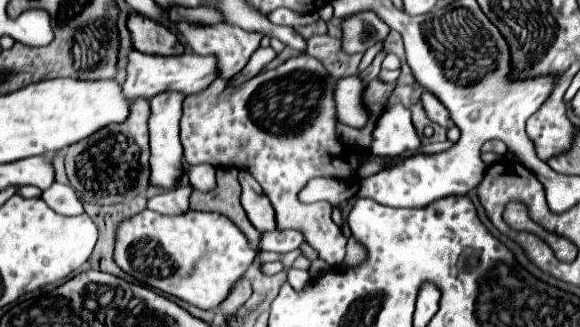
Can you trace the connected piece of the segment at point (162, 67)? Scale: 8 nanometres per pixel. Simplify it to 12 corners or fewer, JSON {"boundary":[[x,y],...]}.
{"boundary":[[132,50],[124,96],[194,94],[218,78],[216,58]]}

